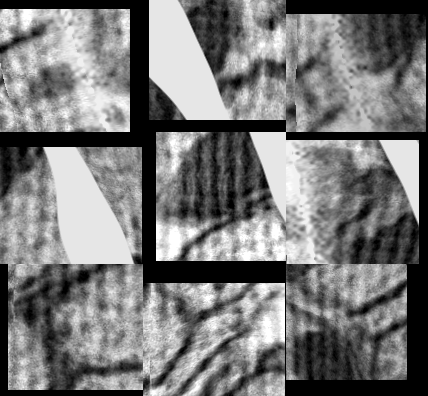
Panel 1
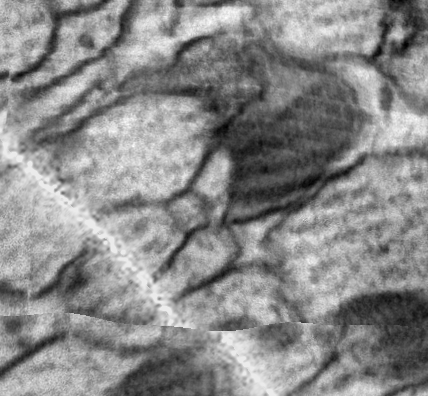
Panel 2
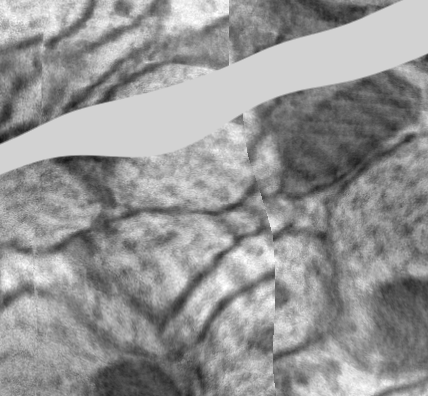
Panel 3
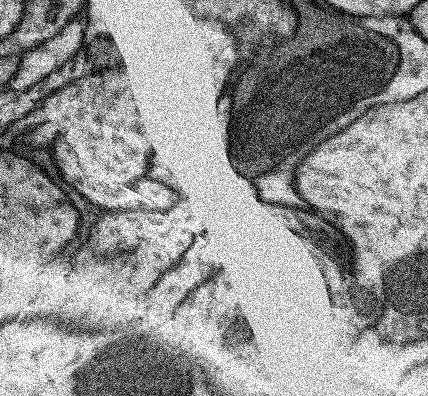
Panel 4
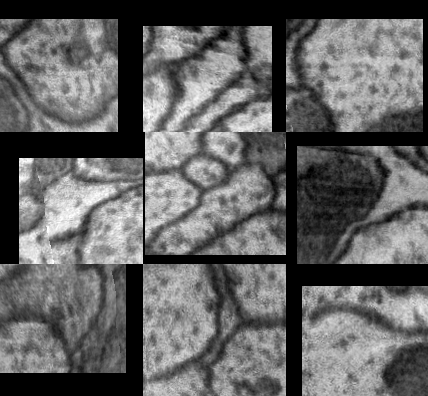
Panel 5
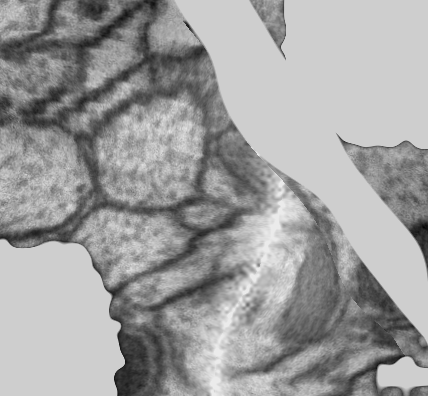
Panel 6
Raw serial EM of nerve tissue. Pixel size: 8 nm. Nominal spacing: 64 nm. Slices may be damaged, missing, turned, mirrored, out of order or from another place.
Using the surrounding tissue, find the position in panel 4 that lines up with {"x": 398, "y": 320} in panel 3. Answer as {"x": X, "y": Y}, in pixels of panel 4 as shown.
{"x": 397, "y": 281}

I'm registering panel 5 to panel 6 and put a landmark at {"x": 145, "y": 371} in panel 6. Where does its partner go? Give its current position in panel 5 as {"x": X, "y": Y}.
{"x": 24, "y": 109}

